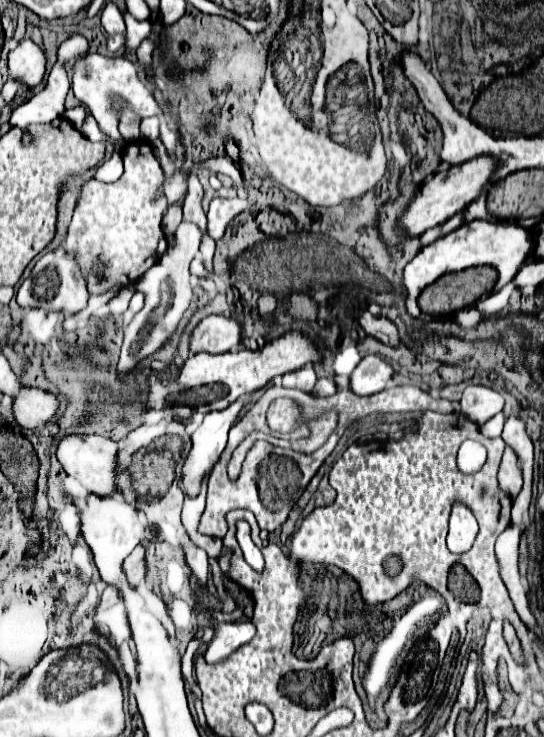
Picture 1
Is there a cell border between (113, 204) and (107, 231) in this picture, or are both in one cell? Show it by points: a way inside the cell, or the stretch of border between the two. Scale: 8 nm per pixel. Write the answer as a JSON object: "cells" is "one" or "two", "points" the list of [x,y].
{"cells":"one","points":[[112,218]]}

